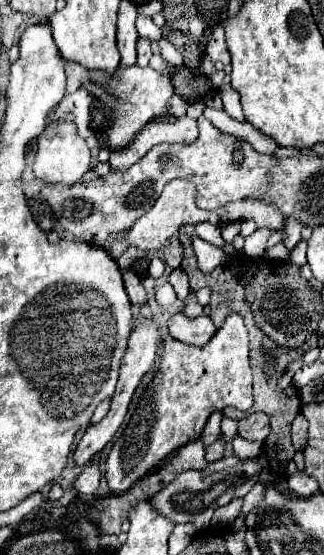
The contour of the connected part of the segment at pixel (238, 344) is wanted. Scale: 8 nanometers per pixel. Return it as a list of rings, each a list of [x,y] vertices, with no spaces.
[[[231,313],[223,327],[203,347],[181,343],[169,333],[161,337],[161,343],[161,365],[145,387],[123,435],[113,443],[107,455],[105,479],[113,493],[127,491],[169,453],[199,439],[213,411],[223,411],[229,405],[239,411],[249,411],[253,405],[249,341],[241,315]]]

